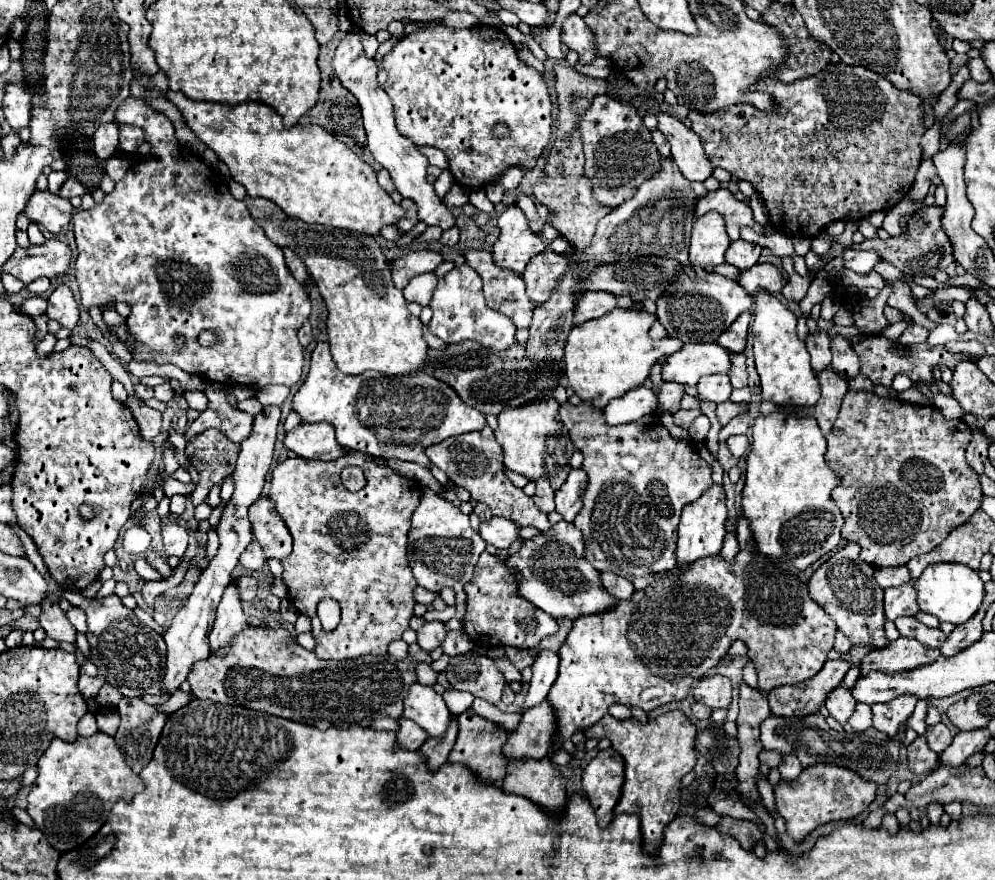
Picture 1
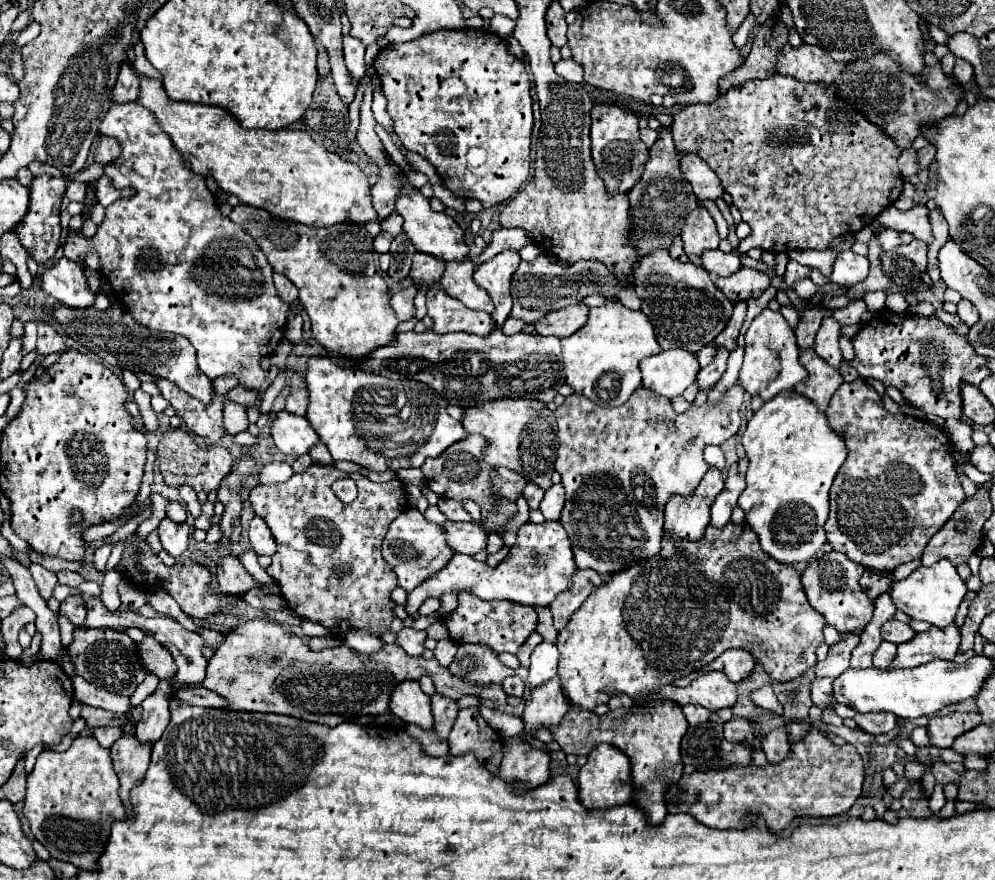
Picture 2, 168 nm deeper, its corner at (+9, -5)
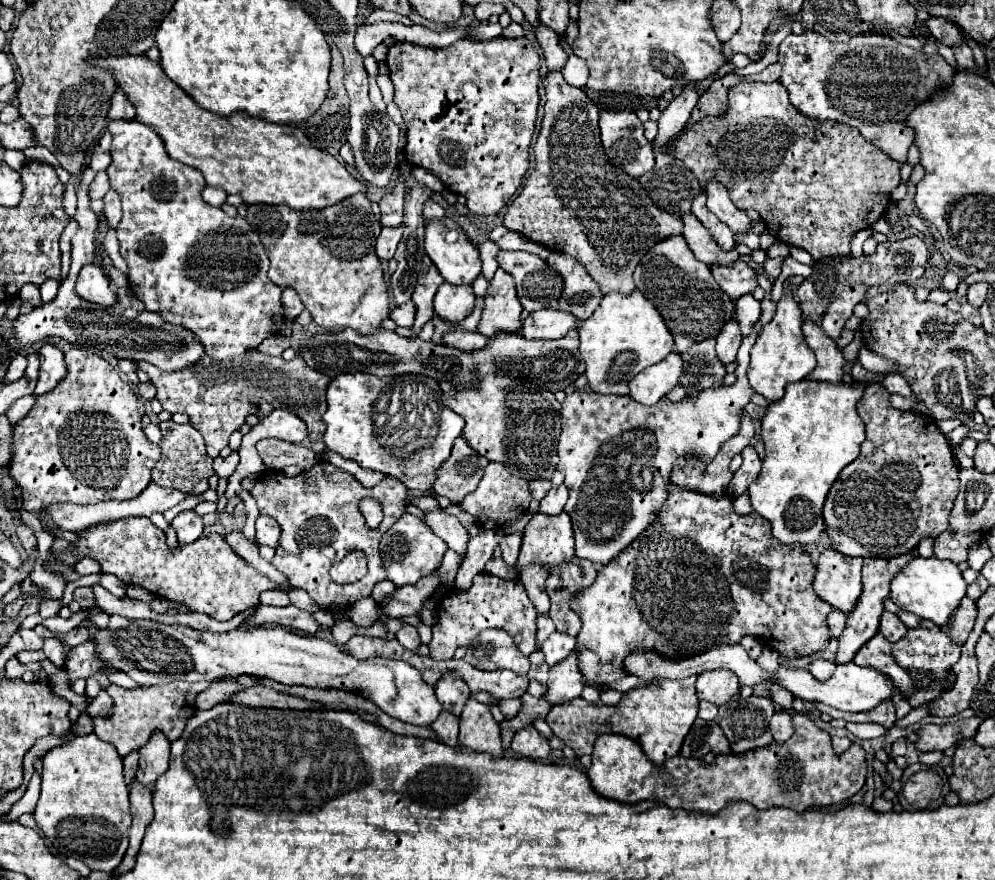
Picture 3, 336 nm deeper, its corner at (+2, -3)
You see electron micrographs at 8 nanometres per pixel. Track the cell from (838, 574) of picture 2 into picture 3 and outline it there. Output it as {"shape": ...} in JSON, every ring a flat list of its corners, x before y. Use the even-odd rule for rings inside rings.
{"shape":[[833,548,825,550,817,562,815,592,833,608,849,614,861,596,861,558,849,558]]}

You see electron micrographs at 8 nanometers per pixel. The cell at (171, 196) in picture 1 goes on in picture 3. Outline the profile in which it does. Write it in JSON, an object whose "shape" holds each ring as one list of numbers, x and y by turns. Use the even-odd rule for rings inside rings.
{"shape":[[113,120,107,128,113,134,113,162,109,164,107,174,111,188,119,192,123,202,123,220,117,226,117,238,121,256,129,266,133,294,149,312,159,312,167,322,191,330,205,346,205,352,217,360,241,356,249,348,257,348,265,338,279,334,283,324,281,288,269,280,269,258,247,220,231,218,221,208,205,204,201,198,205,186,201,172,175,162,165,152,161,138,145,124,135,120]]}

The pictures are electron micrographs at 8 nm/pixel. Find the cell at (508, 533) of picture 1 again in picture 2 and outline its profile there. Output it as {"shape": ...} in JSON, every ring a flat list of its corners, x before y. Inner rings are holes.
{"shape":[[446,522,444,530,448,534,448,544,458,554,474,556,478,552,486,552,488,532,474,522]]}

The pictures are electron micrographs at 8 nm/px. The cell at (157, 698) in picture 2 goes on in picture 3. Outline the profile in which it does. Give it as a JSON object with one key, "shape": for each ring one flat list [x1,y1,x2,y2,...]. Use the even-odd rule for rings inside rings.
{"shape":[[157,732,139,750,137,782,153,792,153,782,167,770,167,766,169,766,169,740,161,736,161,732]]}

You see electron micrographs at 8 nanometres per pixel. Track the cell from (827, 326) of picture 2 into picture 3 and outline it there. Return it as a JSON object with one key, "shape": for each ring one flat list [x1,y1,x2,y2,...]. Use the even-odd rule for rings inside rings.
{"shape":[[853,284,853,288,843,288,843,292,837,296,837,300,833,300,833,304,829,304,829,308,825,310,825,316,821,318,821,328,823,332,837,340,845,322,851,318,855,304,859,304,869,288,865,288,865,284]]}

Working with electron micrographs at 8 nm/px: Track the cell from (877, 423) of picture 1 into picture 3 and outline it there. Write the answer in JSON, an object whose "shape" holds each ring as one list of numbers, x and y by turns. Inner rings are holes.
{"shape":[[879,384,867,386,857,410,865,422,867,438,861,444,859,458,845,466,845,472,837,476,837,484,829,490,823,508,825,534,831,538,833,548,845,556,893,558,907,554,921,538,937,538,949,524,949,512,959,492,959,470,951,458,951,446,933,418,889,406,889,392]]}

